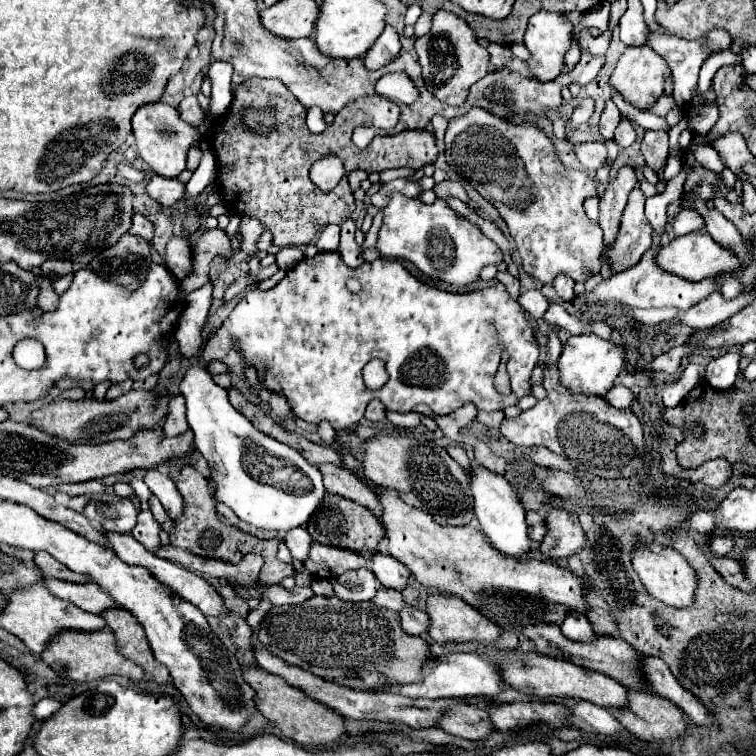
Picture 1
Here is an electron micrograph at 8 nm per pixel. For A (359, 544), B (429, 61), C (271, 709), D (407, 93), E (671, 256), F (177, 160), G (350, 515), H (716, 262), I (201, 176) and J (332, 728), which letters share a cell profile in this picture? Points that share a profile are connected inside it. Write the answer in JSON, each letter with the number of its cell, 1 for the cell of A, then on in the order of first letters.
{"A":1,"B":2,"C":3,"D":4,"E":5,"F":6,"G":1,"H":5,"I":7,"J":3}

